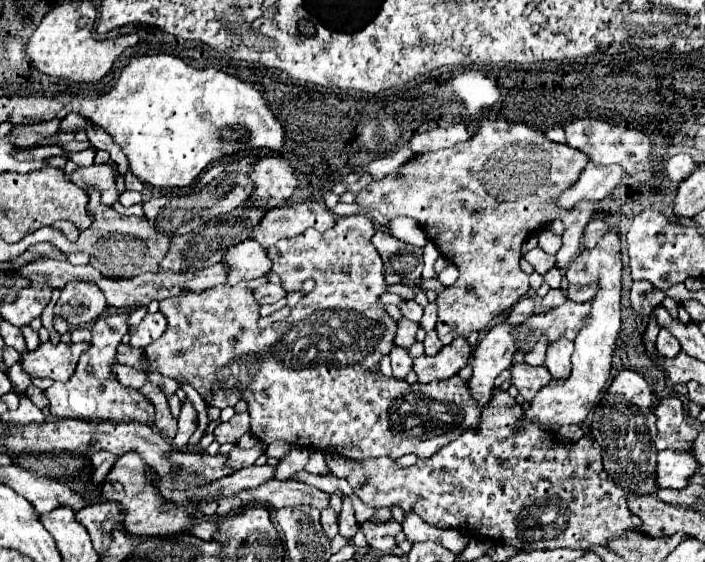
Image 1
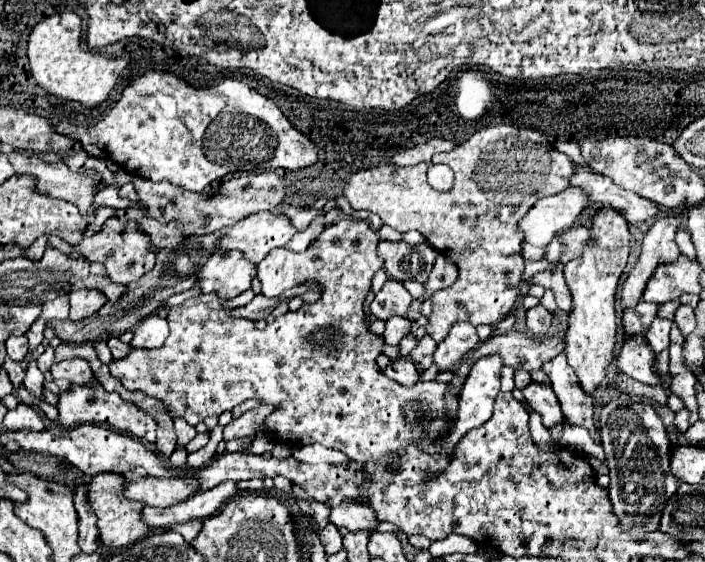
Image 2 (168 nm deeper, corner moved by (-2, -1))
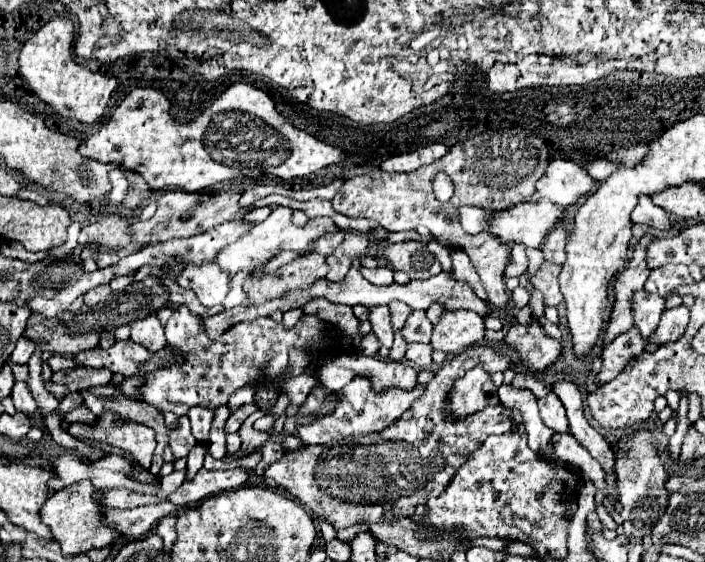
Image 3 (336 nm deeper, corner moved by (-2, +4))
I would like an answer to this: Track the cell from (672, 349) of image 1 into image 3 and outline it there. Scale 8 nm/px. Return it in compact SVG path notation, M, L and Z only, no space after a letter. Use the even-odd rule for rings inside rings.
M640 290L632 298L632 306L634 306L634 326L638 326L638 330L644 338L650 338L654 334L654 330L658 328L660 316L666 308L664 298L658 298L658 294Z

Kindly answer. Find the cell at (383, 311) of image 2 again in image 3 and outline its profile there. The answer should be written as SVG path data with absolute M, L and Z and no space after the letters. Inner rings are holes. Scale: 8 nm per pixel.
M378 266L376 270L362 268L360 272L362 272L362 276L364 276L366 280L370 280L372 284L378 284L378 286L388 286L388 284L394 282L394 280L392 280L392 270L386 268L386 266Z

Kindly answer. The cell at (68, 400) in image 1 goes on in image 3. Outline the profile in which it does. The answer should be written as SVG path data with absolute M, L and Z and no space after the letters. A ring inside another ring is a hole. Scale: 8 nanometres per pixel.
M104 410L104 414L96 420L94 426L72 422L68 432L74 438L92 438L110 446L118 446L132 454L132 458L142 466L150 468L152 454L156 448L154 430L150 426L138 422L124 422L112 410Z

